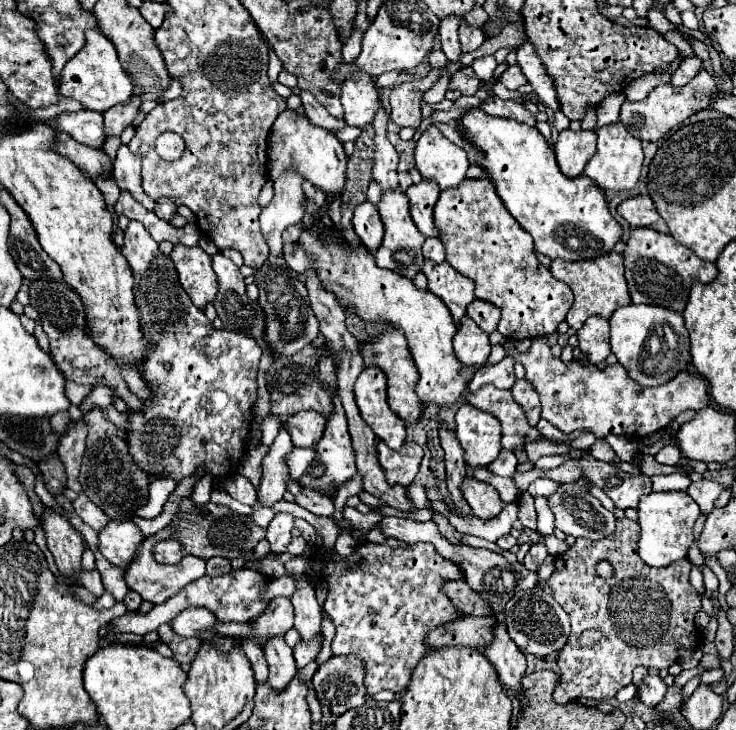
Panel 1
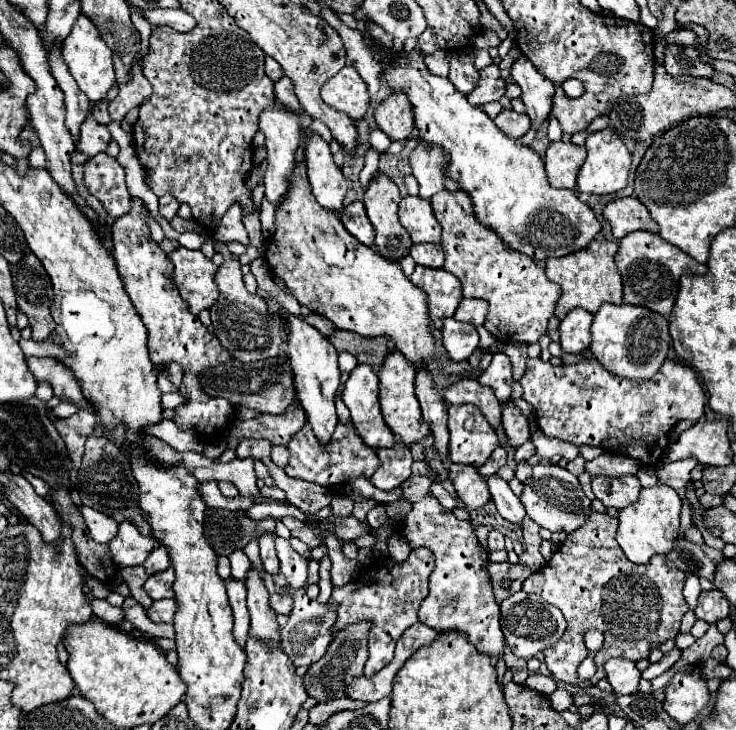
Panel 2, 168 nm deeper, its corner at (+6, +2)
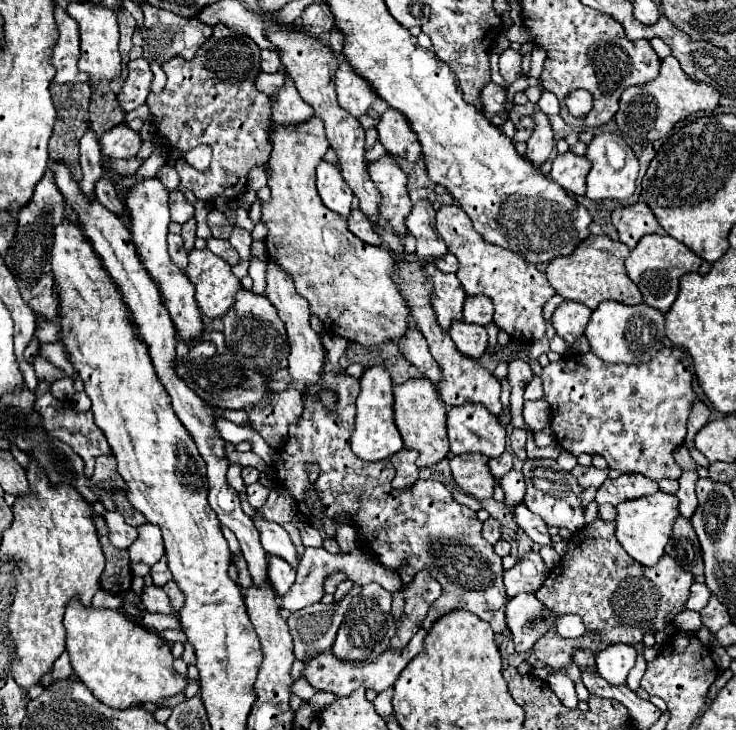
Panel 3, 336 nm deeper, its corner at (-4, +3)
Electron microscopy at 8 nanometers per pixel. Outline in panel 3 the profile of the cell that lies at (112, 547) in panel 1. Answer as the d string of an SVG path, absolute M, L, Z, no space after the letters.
M145 523L137 527L139 535L137 541L129 545L129 555L131 563L147 563L149 567L155 565L163 557L163 539L161 539L161 529L157 525Z

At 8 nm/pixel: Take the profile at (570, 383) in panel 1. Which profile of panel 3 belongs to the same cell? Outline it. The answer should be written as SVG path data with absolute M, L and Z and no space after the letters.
M665 347L645 365L605 365L593 353L583 353L577 359L561 359L549 363L541 371L543 399L551 405L551 429L557 443L573 453L603 455L609 469L623 473L641 473L651 481L679 479L681 467L673 459L673 451L683 445L689 415L697 393L693 391L693 369L683 349Z

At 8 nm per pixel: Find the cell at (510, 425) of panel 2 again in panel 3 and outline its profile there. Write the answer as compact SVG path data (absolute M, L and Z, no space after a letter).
M513 429L513 433L511 433L511 449L513 449L513 453L519 457L519 459L527 459L527 455L525 455L525 443L527 443L527 431L525 429Z

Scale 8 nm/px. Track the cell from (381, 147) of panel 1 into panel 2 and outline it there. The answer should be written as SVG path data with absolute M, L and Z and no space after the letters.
M319 2L321 8L321 16L328 24L337 30L342 39L343 46L347 50L347 62L359 72L359 76L367 82L369 94L377 94L377 90L381 88L381 66L375 58L373 52L369 52L367 42L361 40L363 33L357 29L350 29L336 16L335 12L329 8L324 2Z

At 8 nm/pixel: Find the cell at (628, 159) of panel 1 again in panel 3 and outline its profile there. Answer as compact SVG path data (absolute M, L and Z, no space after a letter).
M599 133L587 145L587 159L593 163L587 175L587 197L593 201L601 199L627 199L635 191L635 179L639 173L639 161L633 149L617 133Z

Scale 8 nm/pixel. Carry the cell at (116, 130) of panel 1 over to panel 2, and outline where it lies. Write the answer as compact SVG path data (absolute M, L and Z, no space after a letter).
M133 62L133 70L131 70L131 80L127 84L119 86L119 94L109 102L109 116L111 120L123 120L123 116L139 106L145 96L151 94L151 86L149 82L145 82L145 76L141 74L141 66L137 62Z

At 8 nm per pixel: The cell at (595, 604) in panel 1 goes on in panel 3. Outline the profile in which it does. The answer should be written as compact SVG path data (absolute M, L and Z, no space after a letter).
M597 517L593 523L585 525L579 533L573 535L573 539L567 543L567 553L563 555L561 563L551 569L547 581L541 585L541 589L535 593L539 601L543 601L549 609L555 609L557 613L577 613L583 619L583 625L589 632L596 632L600 638L598 641L589 637L577 637L577 639L563 639L557 633L547 633L543 639L539 639L533 647L535 657L545 663L553 671L561 671L567 665L573 663L573 655L577 649L598 649L600 651L615 643L627 643L637 645L643 643L645 633L657 633L665 629L669 623L673 623L675 615L685 611L685 603L689 593L689 587L693 585L693 575L681 569L669 555L663 555L655 567L639 565L635 559L627 557L627 551L623 545L617 543L615 537L615 521L603 521Z

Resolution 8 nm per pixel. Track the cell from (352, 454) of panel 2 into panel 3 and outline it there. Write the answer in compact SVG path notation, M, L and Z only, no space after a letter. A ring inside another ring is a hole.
M329 373L325 375L325 383L339 395L337 409L327 411L317 401L315 387L305 393L305 411L299 423L289 427L289 441L281 449L283 463L275 465L275 481L295 497L299 511L309 517L311 525L323 529L329 537L335 537L333 519L347 513L359 531L361 545L373 551L381 565L399 571L403 583L425 567L431 571L431 575L441 583L443 593L431 605L425 621L421 623L423 629L429 631L439 617L455 609L465 609L487 619L495 635L505 633L505 605L509 599L503 585L503 565L501 557L493 551L493 545L483 539L481 521L475 511L459 505L441 481L419 479L413 489L397 491L391 486L395 469L390 460L367 462L355 457L349 441L351 429L355 429L359 381L337 381L337 375ZM309 465L319 465L319 479L313 487L319 491L325 507L323 519L309 513L303 505L303 493L311 487ZM403 559L407 561L405 567L401 567Z

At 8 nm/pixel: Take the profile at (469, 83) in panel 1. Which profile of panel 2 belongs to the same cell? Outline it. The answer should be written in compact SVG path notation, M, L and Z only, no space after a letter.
M489 64L481 70L481 80L477 88L467 96L473 106L483 106L487 102L497 102L505 94L505 82L499 76L499 66Z

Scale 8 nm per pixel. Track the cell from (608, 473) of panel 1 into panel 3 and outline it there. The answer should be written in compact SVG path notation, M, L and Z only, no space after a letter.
M631 473L631 475L621 475L617 479L607 479L599 491L595 501L599 505L603 503L611 503L611 505L619 505L623 501L631 501L635 497L643 497L643 495L651 495L655 493L659 487L655 481L647 479L645 475L639 473Z

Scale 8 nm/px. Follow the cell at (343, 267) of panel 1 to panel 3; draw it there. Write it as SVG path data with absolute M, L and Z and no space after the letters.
M311 117L307 125L275 127L275 129L271 127L269 137L273 143L273 151L269 157L271 201L263 203L263 215L261 215L261 219L269 227L269 235L265 239L269 253L267 257L275 261L281 269L285 269L285 273L293 279L297 293L309 301L311 313L315 313L325 323L325 327L335 335L341 335L349 341L359 341L361 345L377 345L389 339L401 339L409 329L411 309L393 279L395 277L393 253L385 247L371 247L359 241L347 229L347 219L339 217L339 213L331 213L331 209L327 209L319 199L315 185L315 167L329 149L323 121L319 121L319 117Z

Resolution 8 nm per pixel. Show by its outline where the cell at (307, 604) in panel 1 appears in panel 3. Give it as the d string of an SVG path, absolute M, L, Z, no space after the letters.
M255 517L255 527L261 535L261 545L269 555L277 555L283 557L291 567L299 567L299 555L297 555L297 547L293 545L289 533L277 525L277 523L269 523L261 517Z

